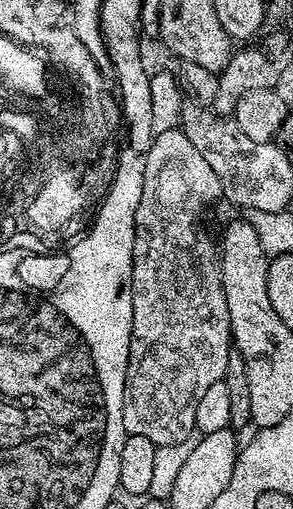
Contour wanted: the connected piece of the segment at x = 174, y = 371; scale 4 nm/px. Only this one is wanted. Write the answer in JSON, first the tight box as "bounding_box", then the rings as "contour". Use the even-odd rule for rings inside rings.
{"bounding_box":[123,127,233,447],"contour":[[[176,127],[164,133],[154,134],[151,146],[145,159],[145,175],[141,187],[141,203],[135,208],[135,238],[133,239],[133,275],[131,276],[131,294],[133,295],[133,327],[131,328],[131,346],[129,347],[129,359],[127,360],[127,378],[125,379],[125,391],[123,392],[123,422],[128,433],[133,435],[145,435],[145,439],[153,439],[156,447],[181,443],[193,432],[196,432],[195,420],[197,419],[197,403],[213,383],[223,380],[225,367],[229,363],[229,355],[233,351],[233,338],[231,335],[231,316],[229,315],[229,303],[225,303],[225,291],[221,283],[221,271],[219,270],[219,252],[216,242],[211,242],[209,234],[203,230],[203,225],[198,221],[203,208],[210,201],[219,201],[222,198],[221,183],[213,172],[213,167],[205,163],[201,151],[189,143],[182,128]]]}

